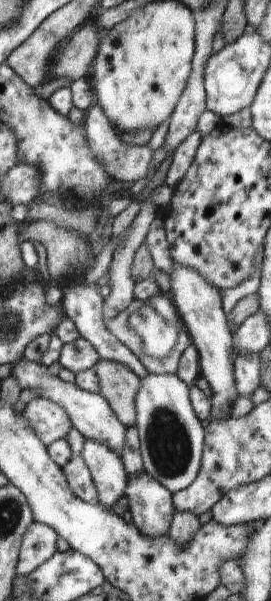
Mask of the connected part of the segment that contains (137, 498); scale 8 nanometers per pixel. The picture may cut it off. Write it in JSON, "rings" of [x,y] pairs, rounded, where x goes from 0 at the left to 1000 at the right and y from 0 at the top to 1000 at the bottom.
{"rings":[[[539,785],[472,792],[458,815],[491,869],[517,887],[587,892],[624,884],[646,852],[638,822]]]}

